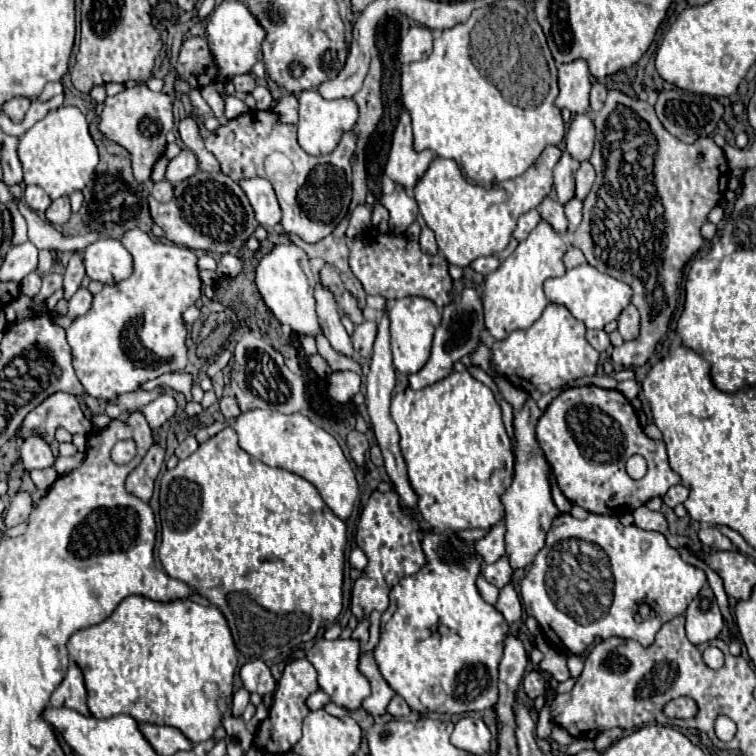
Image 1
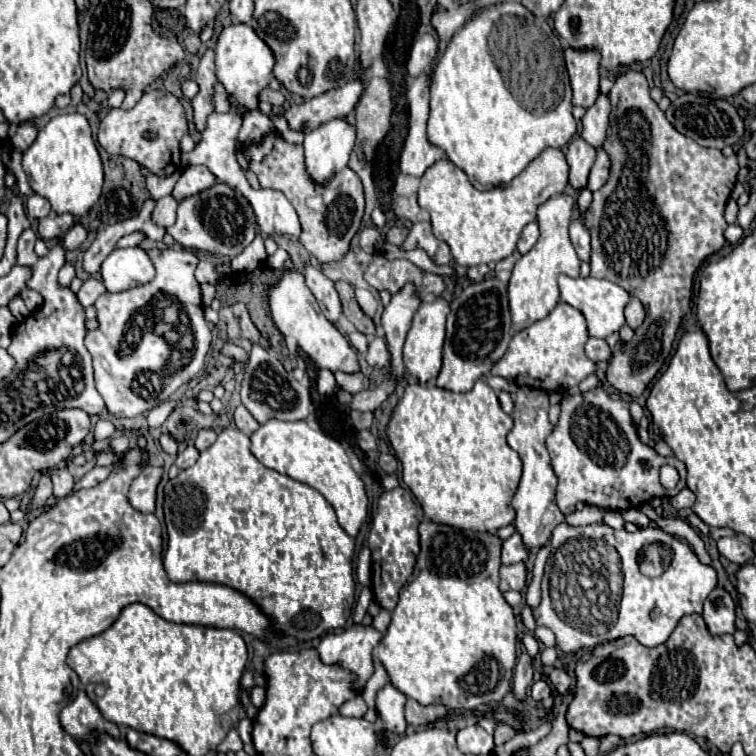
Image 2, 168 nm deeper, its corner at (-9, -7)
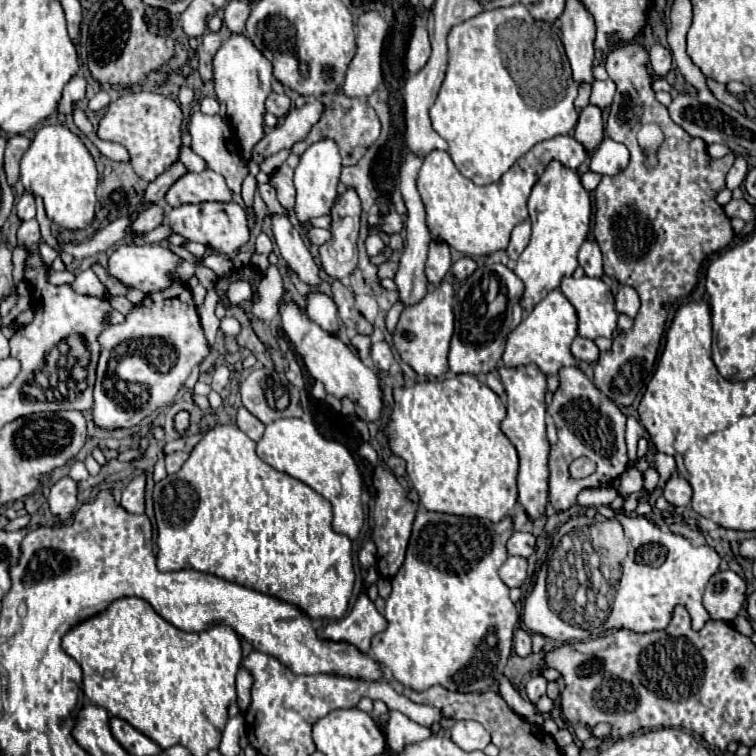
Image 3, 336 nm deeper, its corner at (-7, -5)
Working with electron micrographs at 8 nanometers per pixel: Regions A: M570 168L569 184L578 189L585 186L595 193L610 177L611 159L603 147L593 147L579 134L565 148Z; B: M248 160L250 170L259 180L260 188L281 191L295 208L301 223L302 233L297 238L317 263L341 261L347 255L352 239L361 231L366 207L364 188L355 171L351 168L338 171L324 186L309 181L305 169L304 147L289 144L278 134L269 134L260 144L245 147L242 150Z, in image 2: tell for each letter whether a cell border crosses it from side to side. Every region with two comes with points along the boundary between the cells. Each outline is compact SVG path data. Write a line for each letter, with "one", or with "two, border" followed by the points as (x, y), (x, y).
A: two, border (596, 148), (595, 160), (588, 172), (587, 185)
B: one

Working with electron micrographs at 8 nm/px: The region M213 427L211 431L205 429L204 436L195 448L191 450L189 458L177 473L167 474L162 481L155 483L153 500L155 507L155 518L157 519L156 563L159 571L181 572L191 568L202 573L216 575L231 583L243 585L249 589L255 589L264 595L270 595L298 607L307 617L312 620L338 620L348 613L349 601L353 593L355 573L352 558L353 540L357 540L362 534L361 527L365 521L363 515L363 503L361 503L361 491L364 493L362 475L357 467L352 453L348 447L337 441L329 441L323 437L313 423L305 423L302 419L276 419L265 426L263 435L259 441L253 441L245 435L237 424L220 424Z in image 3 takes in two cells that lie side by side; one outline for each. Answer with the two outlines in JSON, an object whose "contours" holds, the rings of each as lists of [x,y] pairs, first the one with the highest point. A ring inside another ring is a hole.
{"contours":[[[[305,417],[276,419],[265,426],[261,439],[256,442],[256,453],[273,469],[287,473],[323,495],[332,505],[332,524],[336,533],[342,533],[351,540],[357,540],[362,535],[359,531],[365,521],[363,503],[361,503],[361,491],[364,493],[362,475],[348,447],[329,440],[317,431],[313,423],[305,423]]],[[[216,423],[217,427],[213,427],[211,431],[205,429],[204,436],[195,448],[191,450],[189,458],[177,473],[167,474],[162,481],[155,483],[153,491],[153,500],[155,507],[155,518],[157,519],[157,537],[156,546],[158,553],[156,554],[156,563],[159,571],[162,572],[181,572],[182,570],[191,568],[202,573],[216,575],[231,583],[243,585],[249,589],[255,589],[264,595],[270,595],[298,607],[307,617],[312,620],[338,620],[342,619],[348,613],[349,601],[353,593],[353,584],[355,582],[355,573],[352,558],[353,540],[347,535],[336,533],[333,529],[333,510],[332,505],[323,495],[311,489],[309,485],[305,485],[287,473],[273,469],[271,465],[267,465],[262,461],[256,453],[256,441],[245,435],[237,424],[220,424]]]]}

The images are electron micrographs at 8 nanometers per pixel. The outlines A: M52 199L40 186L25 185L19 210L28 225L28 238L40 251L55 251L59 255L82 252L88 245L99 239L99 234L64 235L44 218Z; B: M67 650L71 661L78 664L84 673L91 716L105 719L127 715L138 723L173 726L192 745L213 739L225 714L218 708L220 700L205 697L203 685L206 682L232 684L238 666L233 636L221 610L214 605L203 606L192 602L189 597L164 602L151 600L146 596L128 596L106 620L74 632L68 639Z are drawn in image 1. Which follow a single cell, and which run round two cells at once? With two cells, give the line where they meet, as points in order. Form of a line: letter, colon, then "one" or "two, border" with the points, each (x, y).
A: two, border (22, 199), (32, 209), (43, 217)
B: one

